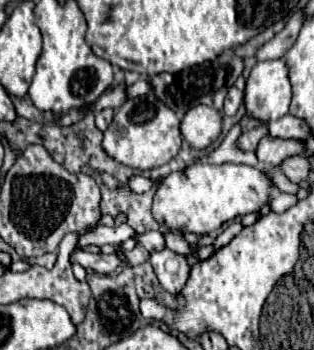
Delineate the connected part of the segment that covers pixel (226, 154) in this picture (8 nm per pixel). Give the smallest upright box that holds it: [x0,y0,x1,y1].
[209,124,261,168]

